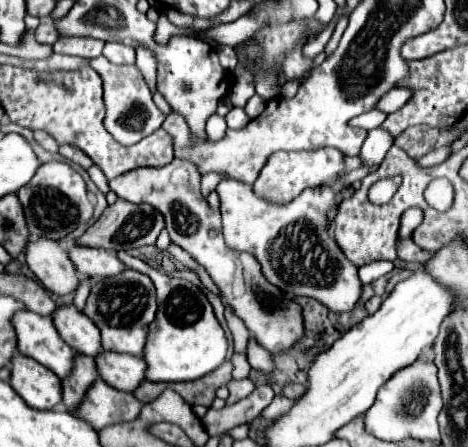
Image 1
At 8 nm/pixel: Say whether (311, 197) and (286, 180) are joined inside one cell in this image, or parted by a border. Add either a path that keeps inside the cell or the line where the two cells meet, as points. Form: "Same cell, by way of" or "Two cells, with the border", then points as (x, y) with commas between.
Two cells, with the border (252, 185), (255, 195), (267, 200), (267, 203), (279, 205), (295, 200), (296, 196), (299, 196), (306, 188), (323, 185), (336, 186)

